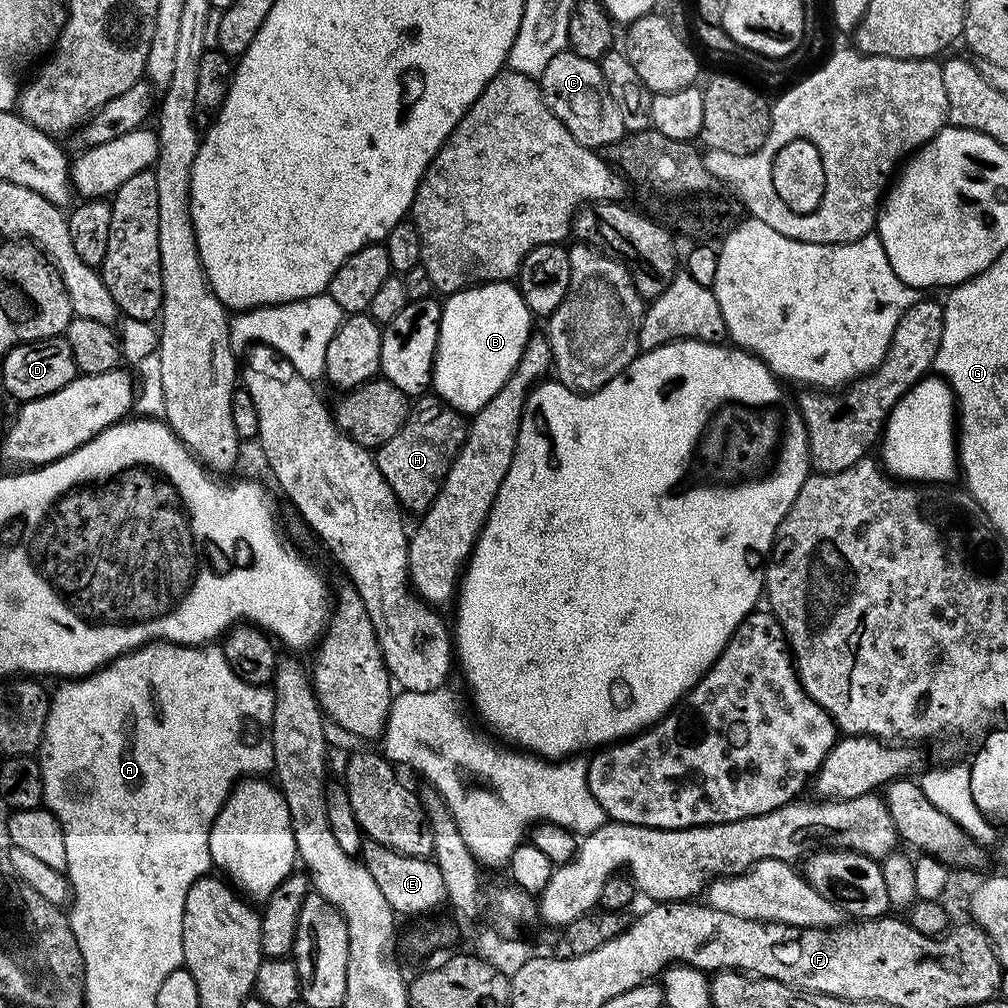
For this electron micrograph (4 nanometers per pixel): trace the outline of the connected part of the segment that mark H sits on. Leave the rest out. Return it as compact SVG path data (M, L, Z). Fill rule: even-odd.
M425 394L411 405L402 430L374 452L378 470L382 478L386 478L401 509L423 514L432 505L467 437L465 417L439 396Z

